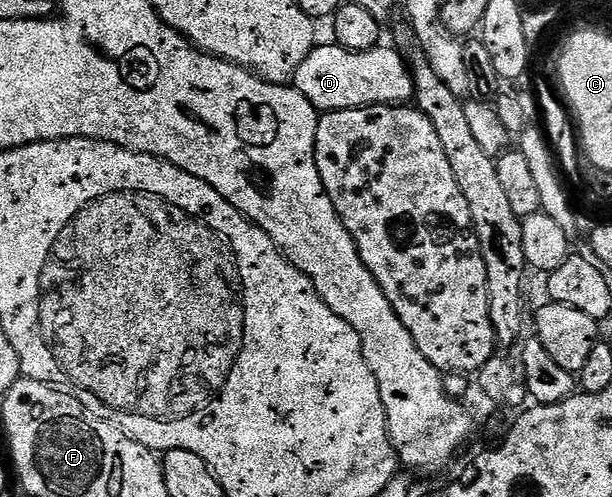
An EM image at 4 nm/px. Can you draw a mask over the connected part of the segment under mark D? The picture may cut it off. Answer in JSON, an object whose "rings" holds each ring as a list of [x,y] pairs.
{"rings":[[[315,45],[300,61],[292,85],[317,111],[343,111],[353,107],[406,105],[414,98],[414,77],[411,68],[387,45],[370,51],[345,51],[337,45]]]}

